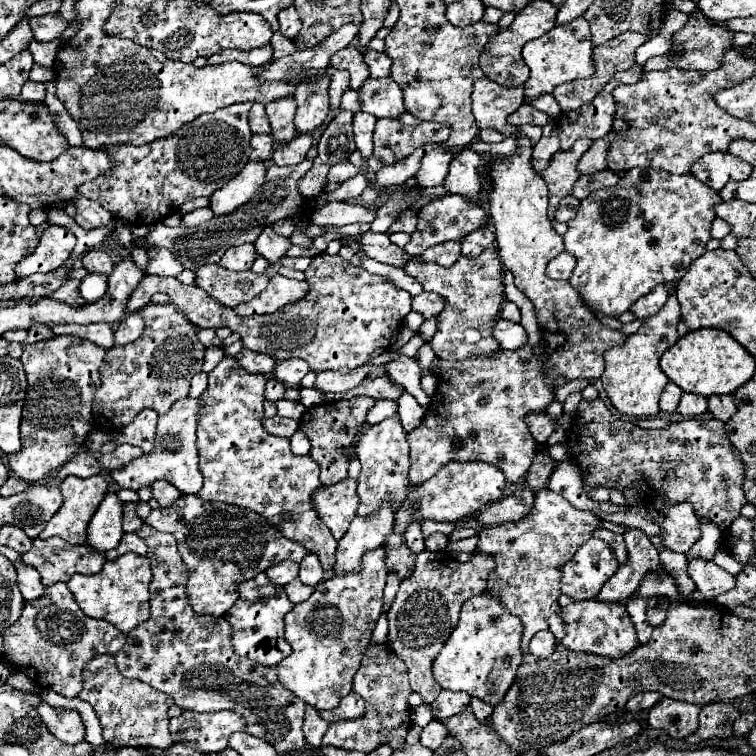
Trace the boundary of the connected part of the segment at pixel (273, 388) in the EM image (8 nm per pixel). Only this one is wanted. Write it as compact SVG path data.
M270 378L268 384L266 384L266 400L272 400L272 402L282 400L284 398L284 390L286 390L286 386L282 382L278 382L276 378Z

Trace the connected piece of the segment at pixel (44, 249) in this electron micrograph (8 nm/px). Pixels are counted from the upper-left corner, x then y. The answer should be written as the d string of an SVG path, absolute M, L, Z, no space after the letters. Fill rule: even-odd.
M48 226L40 236L40 244L34 250L34 254L30 254L30 258L22 260L16 266L16 276L22 278L36 272L46 274L64 266L66 260L70 258L74 244L76 244L76 238L72 238L70 230L62 226Z

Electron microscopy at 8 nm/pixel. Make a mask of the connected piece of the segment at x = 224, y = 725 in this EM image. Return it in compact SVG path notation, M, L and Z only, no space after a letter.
M220 710L220 712L206 712L206 714L198 714L198 712L182 712L178 718L170 718L170 734L176 742L190 746L194 750L202 750L202 752L220 752L228 746L228 738L238 732L244 730L244 718L236 712L230 710Z

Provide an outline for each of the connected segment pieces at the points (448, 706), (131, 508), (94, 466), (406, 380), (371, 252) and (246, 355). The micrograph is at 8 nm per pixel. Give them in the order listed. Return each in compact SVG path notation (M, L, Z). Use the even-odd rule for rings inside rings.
M442 690L440 696L436 698L436 702L432 704L432 714L436 720L444 720L450 716L456 716L460 712L464 712L464 708L470 704L470 696L464 692L450 692L450 690Z
M126 502L124 504L124 532L136 532L144 522L136 514L136 504Z
M84 446L86 452L78 452L72 460L68 460L68 464L64 464L64 468L58 470L58 480L62 482L66 476L74 474L78 478L90 478L102 472L100 462L94 458L94 454Z
M398 356L396 360L388 362L386 364L386 370L390 372L390 376L404 384L404 388L416 398L416 402L420 406L428 406L430 404L430 396L424 394L424 390L420 388L420 366L414 358L408 358L408 356Z
M364 232L360 236L360 250L378 262L392 264L392 266L402 266L410 260L410 256L404 254L402 248L390 242L386 234L376 234L376 232Z
M242 348L238 354L236 354L236 360L238 364L246 370L246 372L258 372L258 374L270 374L276 360L268 354L260 354L260 352L252 352L248 348Z

